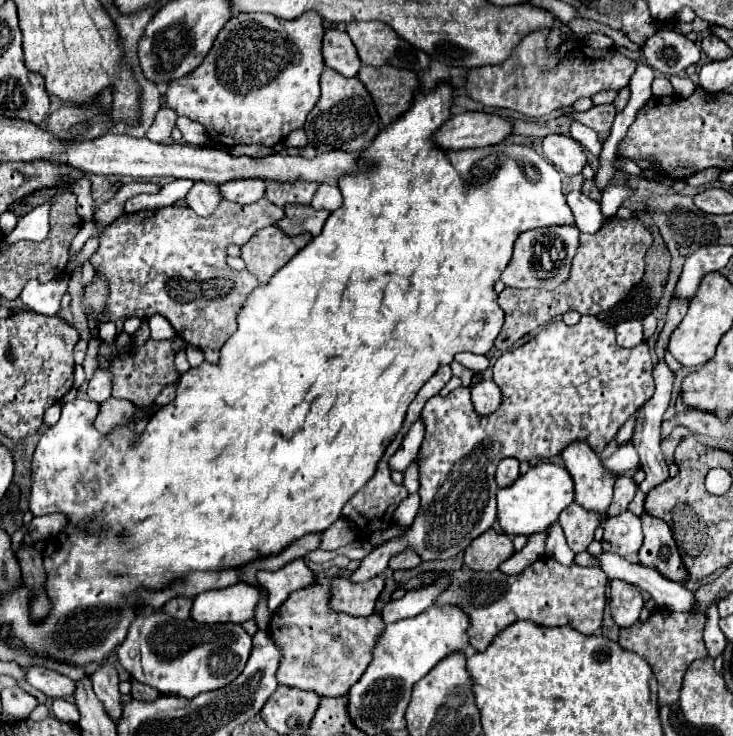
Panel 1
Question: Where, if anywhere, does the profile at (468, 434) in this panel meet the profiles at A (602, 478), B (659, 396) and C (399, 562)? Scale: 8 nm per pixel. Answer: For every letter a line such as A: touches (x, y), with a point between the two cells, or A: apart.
A: touches (580, 439)
B: touches (652, 391)
C: touches (404, 551)

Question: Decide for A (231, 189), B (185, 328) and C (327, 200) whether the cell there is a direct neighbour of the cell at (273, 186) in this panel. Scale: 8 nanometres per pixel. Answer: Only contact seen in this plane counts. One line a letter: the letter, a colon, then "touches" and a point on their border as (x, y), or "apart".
A: touches (265, 188)
B: touches (273, 203)
C: touches (313, 194)

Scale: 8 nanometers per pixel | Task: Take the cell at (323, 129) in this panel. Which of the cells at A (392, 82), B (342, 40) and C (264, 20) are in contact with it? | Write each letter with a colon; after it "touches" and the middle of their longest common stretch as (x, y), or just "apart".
A: touches (371, 99)
B: touches (339, 72)
C: touches (317, 100)

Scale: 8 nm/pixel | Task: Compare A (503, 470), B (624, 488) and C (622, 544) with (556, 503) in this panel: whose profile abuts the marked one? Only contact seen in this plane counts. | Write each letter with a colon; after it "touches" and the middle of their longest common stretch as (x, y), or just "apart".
A: touches (510, 483)
B: apart
C: apart

